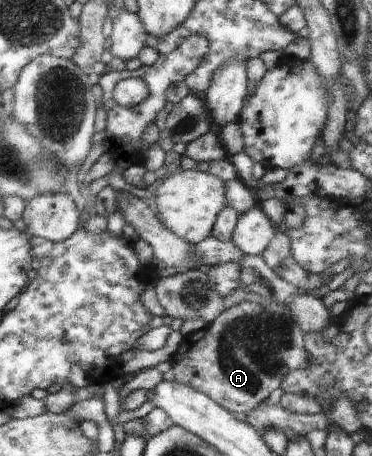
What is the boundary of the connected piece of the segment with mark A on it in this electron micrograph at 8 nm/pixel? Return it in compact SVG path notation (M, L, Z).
M269 295L263 305L245 300L224 310L207 327L184 336L169 362L177 384L203 393L233 414L247 414L280 387L289 370L306 369L310 356L305 352L303 337L286 303L276 303Z

